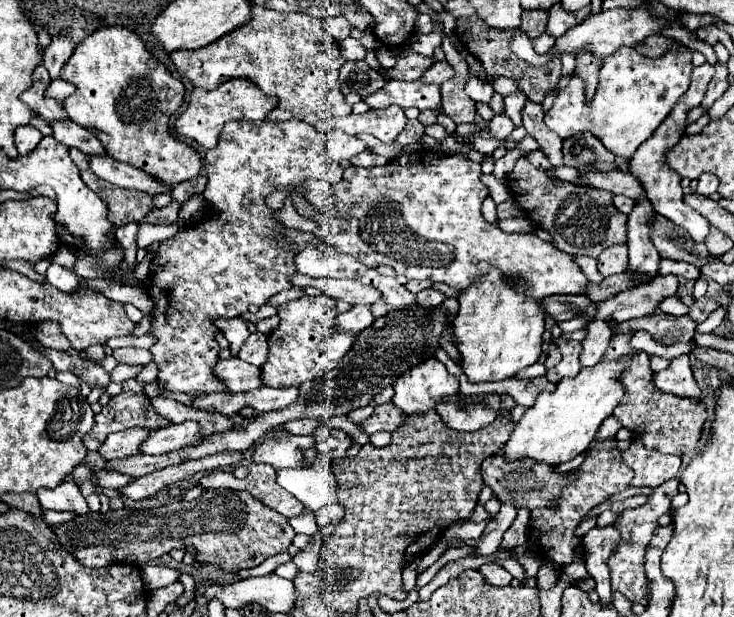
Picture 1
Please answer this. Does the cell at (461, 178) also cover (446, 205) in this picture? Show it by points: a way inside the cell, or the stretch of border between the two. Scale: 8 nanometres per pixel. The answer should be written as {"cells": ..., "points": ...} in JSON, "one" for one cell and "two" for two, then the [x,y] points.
{"cells":"one","points":[[455,194]]}

